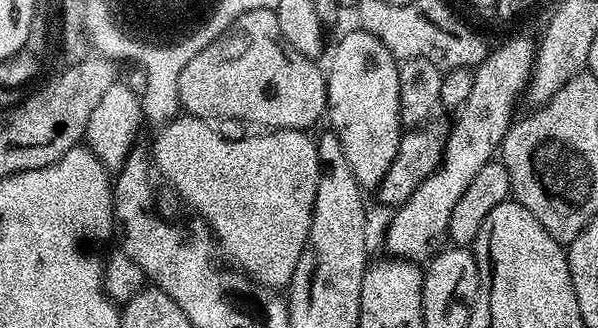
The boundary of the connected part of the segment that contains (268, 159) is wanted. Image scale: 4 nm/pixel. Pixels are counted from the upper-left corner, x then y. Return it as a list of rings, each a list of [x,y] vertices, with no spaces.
[[[179,115],[166,122],[157,130],[158,138],[152,148],[153,168],[166,176],[167,183],[209,225],[221,256],[237,272],[251,282],[267,285],[270,291],[285,290],[308,239],[316,187],[322,174],[315,138],[301,129],[275,129],[259,132],[259,137],[238,137],[233,141],[230,137],[221,137],[210,125],[213,124],[209,120],[189,115]]]

